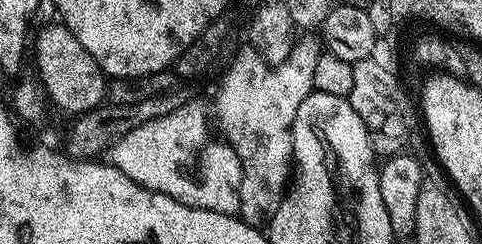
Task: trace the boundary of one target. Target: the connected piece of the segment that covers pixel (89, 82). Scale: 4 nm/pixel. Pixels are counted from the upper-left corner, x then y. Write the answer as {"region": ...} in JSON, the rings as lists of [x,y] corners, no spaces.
{"region":[[[55,22],[46,27],[38,38],[34,54],[38,58],[36,74],[45,86],[47,99],[53,105],[55,103],[71,116],[79,116],[105,103],[108,96],[105,72],[65,25]]]}

